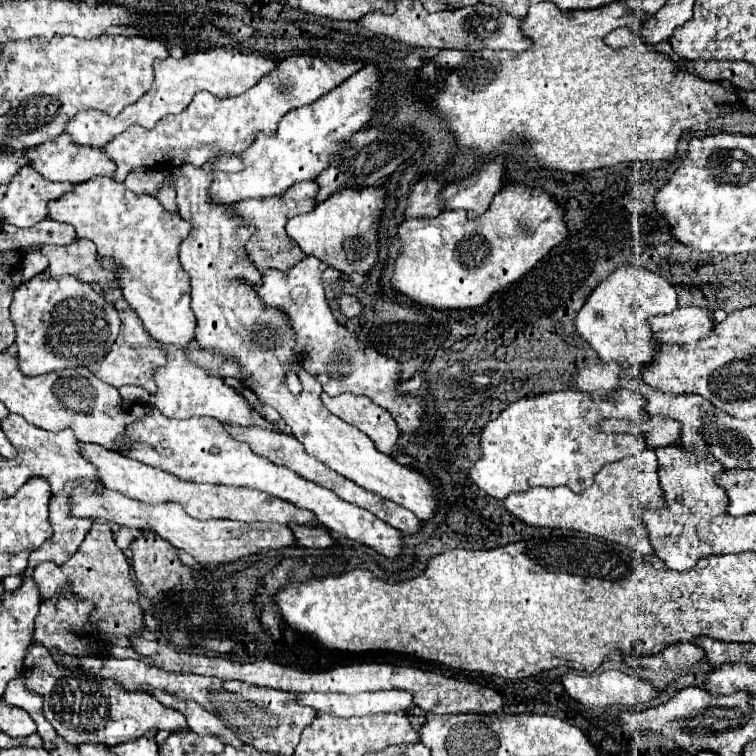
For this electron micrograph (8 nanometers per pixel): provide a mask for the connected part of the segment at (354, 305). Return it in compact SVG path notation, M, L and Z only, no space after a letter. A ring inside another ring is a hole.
M348 293L340 295L338 305L340 305L340 313L348 319L354 319L354 317L362 315L362 311L364 311L364 305L354 295L348 295Z

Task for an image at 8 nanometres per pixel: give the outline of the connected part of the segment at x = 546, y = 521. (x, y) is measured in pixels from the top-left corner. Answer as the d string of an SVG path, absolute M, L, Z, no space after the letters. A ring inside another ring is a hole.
M646 449L634 457L602 467L592 487L584 489L582 493L574 493L568 487L538 487L526 495L510 495L502 503L506 511L510 511L514 517L522 519L528 525L572 529L614 541L642 555L654 555L654 547L648 539L648 529L642 521L642 513L646 509L662 509L666 501L660 489L656 455L652 449Z

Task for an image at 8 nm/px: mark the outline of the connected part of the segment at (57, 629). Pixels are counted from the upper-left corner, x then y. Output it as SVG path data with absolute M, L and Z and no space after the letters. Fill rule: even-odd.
M70 583L62 585L60 591L56 591L54 597L46 599L40 615L36 619L36 629L34 629L34 641L42 643L50 651L60 651L70 657L108 657L108 647L106 639L98 633L98 627L90 623L90 615L94 611L94 603L88 599L82 599L72 593Z

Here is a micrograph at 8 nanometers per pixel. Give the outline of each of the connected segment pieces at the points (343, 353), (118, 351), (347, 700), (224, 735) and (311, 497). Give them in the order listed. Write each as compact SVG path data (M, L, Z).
M306 257L284 273L276 269L264 271L262 283L256 285L254 291L266 307L278 309L288 317L288 323L296 333L294 351L300 357L302 367L322 385L324 393L328 393L330 397L340 393L366 395L380 407L388 409L388 413L396 419L400 431L416 433L426 415L424 399L398 391L398 385L402 381L400 365L394 357L386 357L376 349L364 345L352 331L348 331L344 325L336 321L328 307L322 285L322 271L326 269L328 265L320 259Z
M114 347L98 367L98 377L114 387L140 385L154 393L154 367L166 365L166 353L158 347Z
M390 689L378 693L304 693L298 695L302 705L314 707L318 713L332 713L338 717L378 715L378 713L406 713L416 707L412 693Z
M144 687L144 691L152 693L162 705L166 707L174 707L176 711L180 711L186 721L188 721L188 727L198 733L198 735L214 735L218 737L224 745L232 745L232 747L242 747L240 739L228 729L224 727L224 723L214 715L214 713L208 713L204 707L200 707L196 701L192 699L178 699L176 695L168 693L168 691L162 691L162 689L152 689L152 687Z
M152 407L152 415L126 427L126 435L130 435L132 449L124 451L122 455L130 459L136 459L150 467L158 467L170 475L176 475L182 481L254 487L266 491L300 509L312 511L318 517L318 521L326 525L330 531L340 533L342 537L348 537L352 541L358 541L384 557L396 559L398 555L402 555L404 543L398 529L386 525L370 511L338 499L338 495L334 495L332 491L326 491L324 487L318 487L316 483L310 483L298 475L292 475L292 471L286 471L286 467L278 467L268 459L254 455L250 447L246 447L246 443L230 439L230 435L222 431L222 425L212 417L168 419L162 417L162 413L156 407Z

